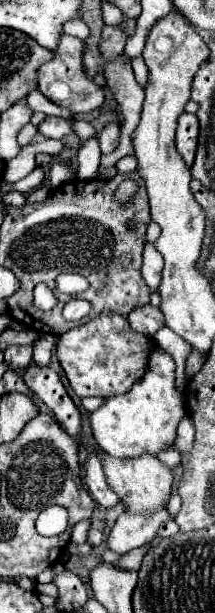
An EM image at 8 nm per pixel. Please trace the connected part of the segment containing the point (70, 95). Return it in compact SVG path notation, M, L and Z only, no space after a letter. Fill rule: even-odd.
M63 34L59 38L59 46L53 52L53 58L49 62L45 62L37 76L39 76L39 90L41 94L45 94L51 102L69 108L73 114L79 112L91 112L95 108L99 108L103 104L103 88L97 86L95 82L89 82L85 78L85 70L83 70L83 62L81 62L81 52L83 52L83 40L73 38Z

